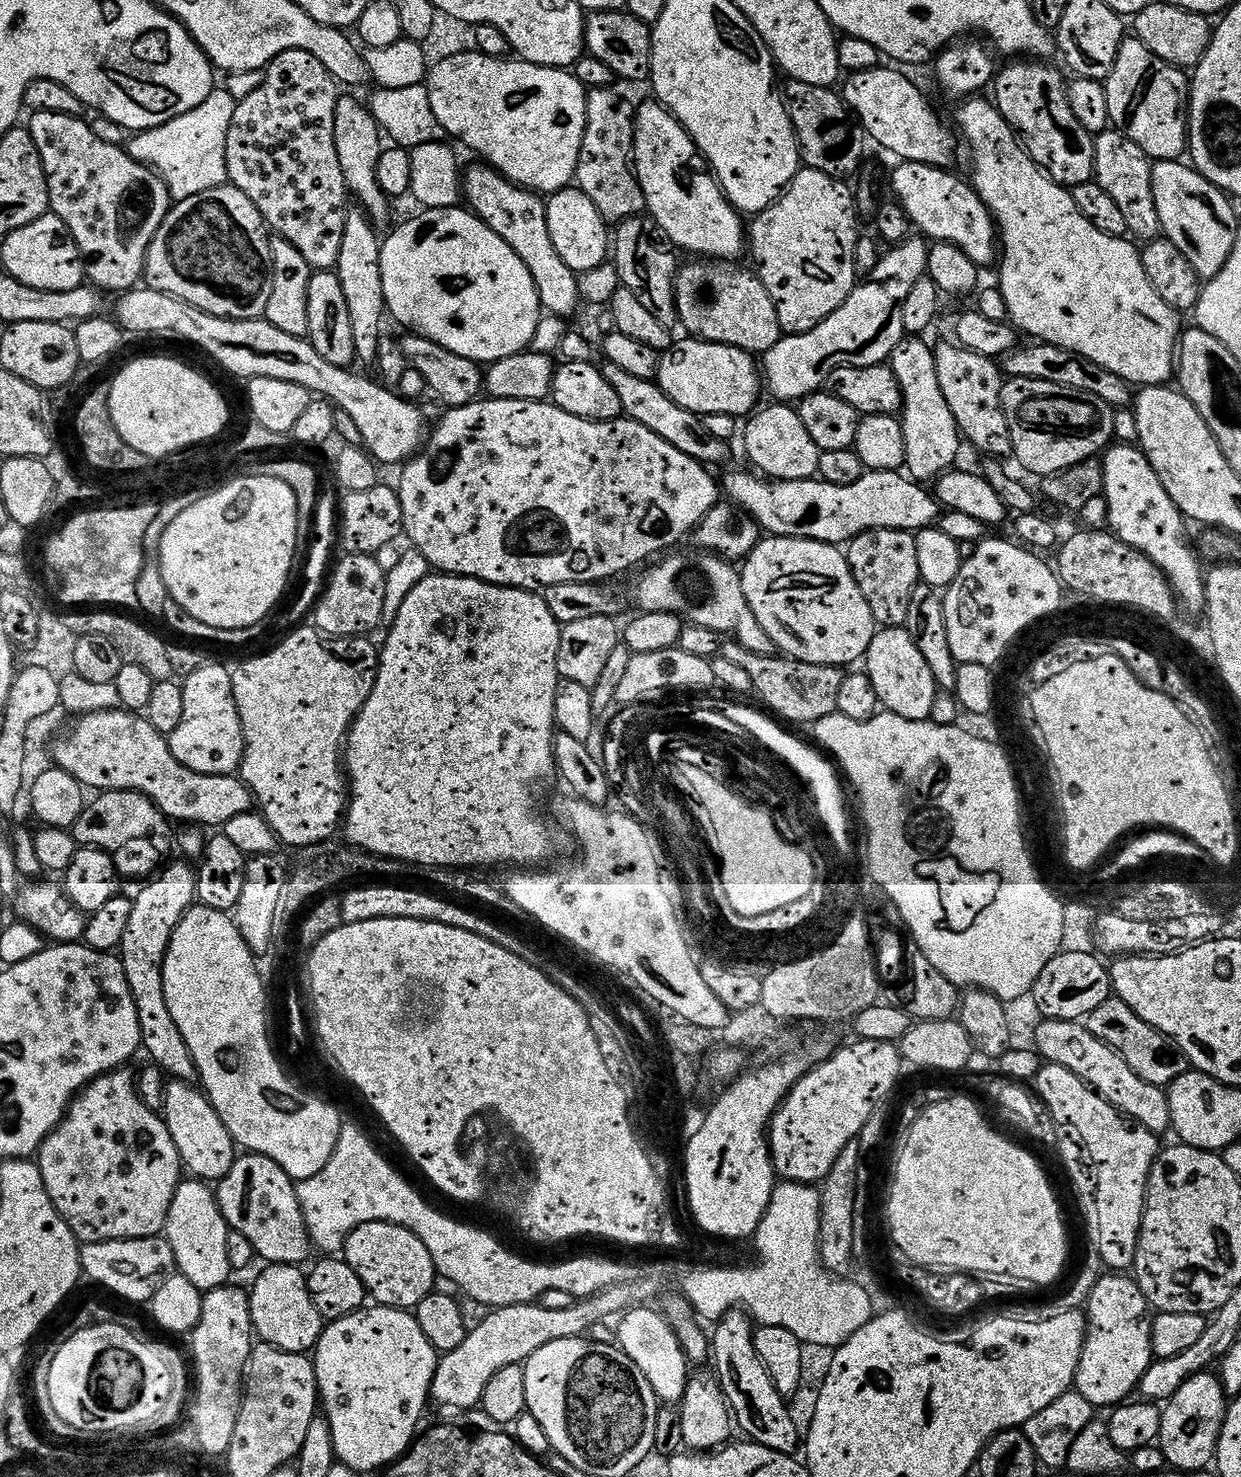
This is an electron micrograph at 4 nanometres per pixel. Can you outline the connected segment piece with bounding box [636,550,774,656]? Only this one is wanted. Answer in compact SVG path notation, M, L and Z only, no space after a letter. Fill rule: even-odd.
M707 550L695 551L673 551L668 554L673 556L665 555L660 558L665 560L657 559L652 562L657 564L649 563L643 569L645 572L636 580L636 600L640 603L639 607L645 612L673 612L687 623L706 626L706 630L727 634L736 643L746 646L746 650L773 655L774 645L771 638L766 630L762 630L762 626L758 626L758 618L754 618L754 610L750 610L746 594L742 594L737 565Z

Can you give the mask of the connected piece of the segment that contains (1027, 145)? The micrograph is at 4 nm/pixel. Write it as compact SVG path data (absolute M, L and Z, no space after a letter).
M1016 58L1004 69L997 71L994 76L994 103L998 111L1002 114L1004 121L1012 127L1019 141L1024 146L1024 151L1029 158L1044 171L1054 182L1065 186L1081 184L1093 179L1092 170L1092 145L1094 143L1093 133L1087 132L1078 122L1074 114L1072 104L1068 100L1068 90L1066 87L1065 73L1055 68L1052 62L1029 62L1024 58Z

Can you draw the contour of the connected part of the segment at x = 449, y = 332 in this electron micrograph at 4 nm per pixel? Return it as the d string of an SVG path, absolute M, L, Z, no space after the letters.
M464 206L424 208L417 216L402 221L388 237L383 237L380 265L387 315L413 333L477 362L491 362L525 351L542 317L534 278L530 278L530 270L526 270L522 258L475 212Z

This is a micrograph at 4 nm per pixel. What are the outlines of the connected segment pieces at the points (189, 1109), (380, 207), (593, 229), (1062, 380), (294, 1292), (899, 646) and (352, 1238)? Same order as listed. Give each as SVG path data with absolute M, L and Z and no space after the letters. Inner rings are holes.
M169 1079L164 1085L162 1115L187 1175L197 1180L215 1182L228 1173L236 1160L238 1148L208 1097L199 1087L192 1087L196 1086L189 1081Z
M337 95L334 106L334 150L338 150L338 163L342 165L342 178L346 182L349 193L355 203L366 213L373 225L381 226L388 220L388 204L390 198L378 186L378 178L374 174L374 166L378 166L378 158L382 151L382 129L372 117L363 99L355 100L352 96Z
M575 186L560 188L544 200L546 210L546 230L550 230L550 242L554 242L554 251L562 262L574 273L593 270L610 256L610 228L598 214L598 206L582 194Z
M1028 342L1023 346L1017 346L1002 357L1002 371L1005 377L1014 378L1038 378L1042 382L1058 382L1062 386L1070 386L1074 390L1086 390L1102 402L1113 406L1128 406L1133 403L1134 392L1128 381L1124 380L1114 370L1106 370L1106 366L1098 366L1086 354L1078 354L1074 350L1055 348L1053 344L1043 342Z
M265 1263L263 1267L248 1292L253 1333L265 1344L307 1353L320 1337L322 1317L318 1306L314 1306L314 1298L310 1298L305 1269L295 1264Z
M877 627L876 633L870 638L870 646L864 651L862 668L874 685L874 694L878 694L881 705L887 711L911 720L928 719L930 705L934 703L934 694L938 689L934 674L930 674L930 666L926 666L907 628Z
M385 1220L354 1226L344 1239L342 1259L358 1278L362 1278L365 1293L371 1299L373 1296L376 1304L385 1304L388 1308L412 1310L428 1292L433 1291L435 1284L432 1283L438 1280L436 1264L430 1250L426 1250L426 1242L406 1226Z

